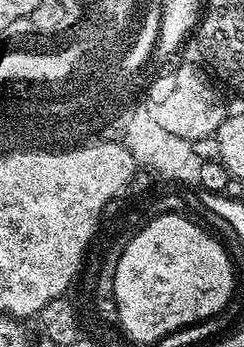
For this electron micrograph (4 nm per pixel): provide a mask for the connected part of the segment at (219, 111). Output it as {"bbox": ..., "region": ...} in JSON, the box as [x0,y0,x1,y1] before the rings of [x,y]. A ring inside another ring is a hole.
{"bbox":[144,62,228,143],"region":[[[186,62],[172,74],[160,75],[144,96],[144,103],[151,115],[156,116],[157,124],[190,143],[217,135],[220,124],[224,124],[228,116],[226,102],[222,99],[223,91],[216,85],[215,79],[201,65],[198,66]]]}

